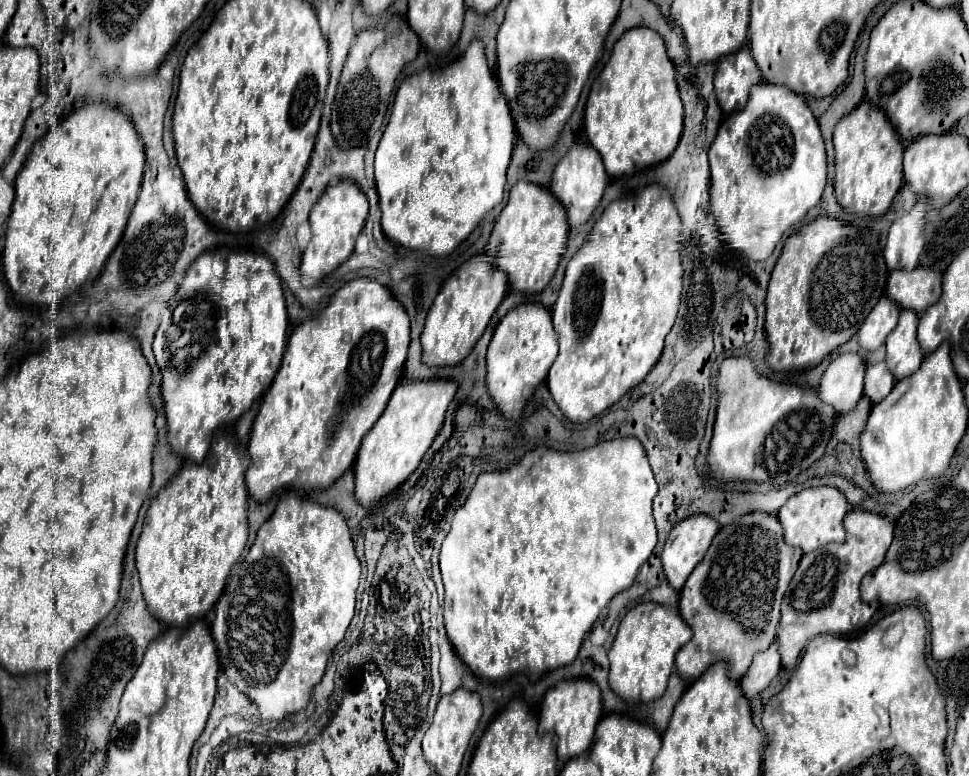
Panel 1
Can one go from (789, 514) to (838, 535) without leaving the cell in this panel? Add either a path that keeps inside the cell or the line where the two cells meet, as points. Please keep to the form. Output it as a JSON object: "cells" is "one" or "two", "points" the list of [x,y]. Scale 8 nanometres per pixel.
{"cells":"one","points":[[794,521]]}

